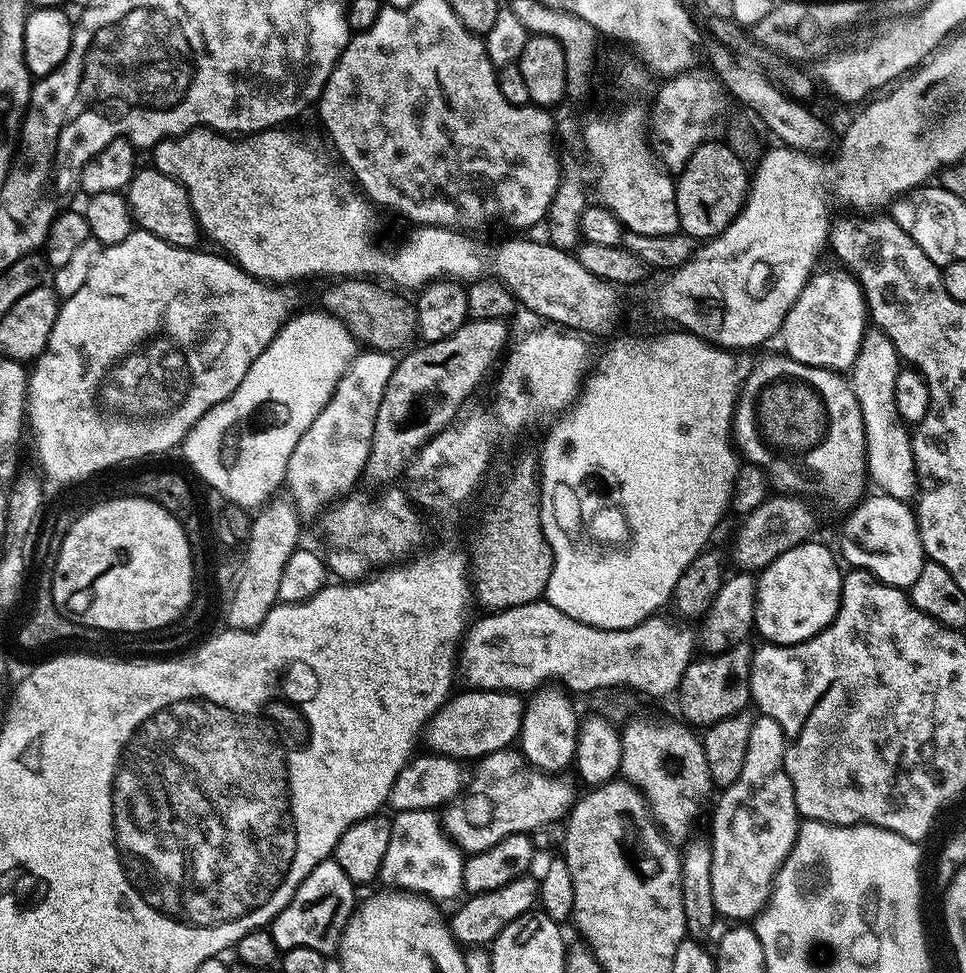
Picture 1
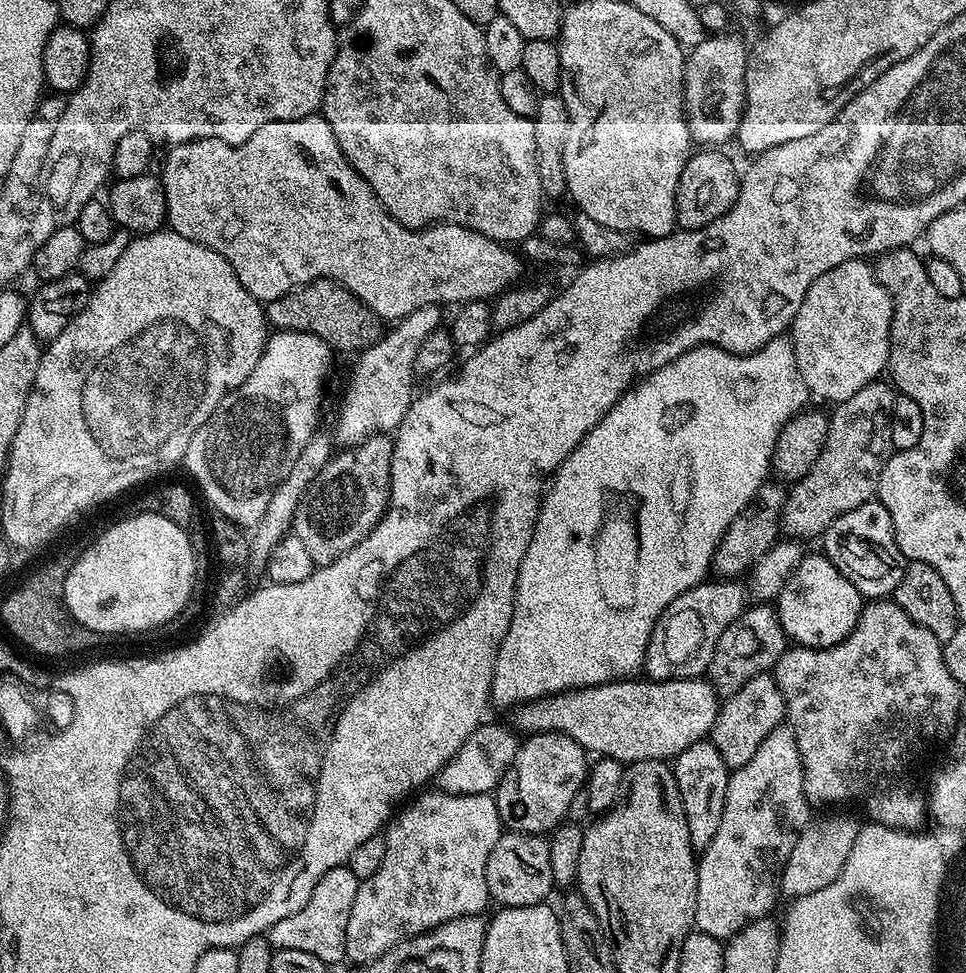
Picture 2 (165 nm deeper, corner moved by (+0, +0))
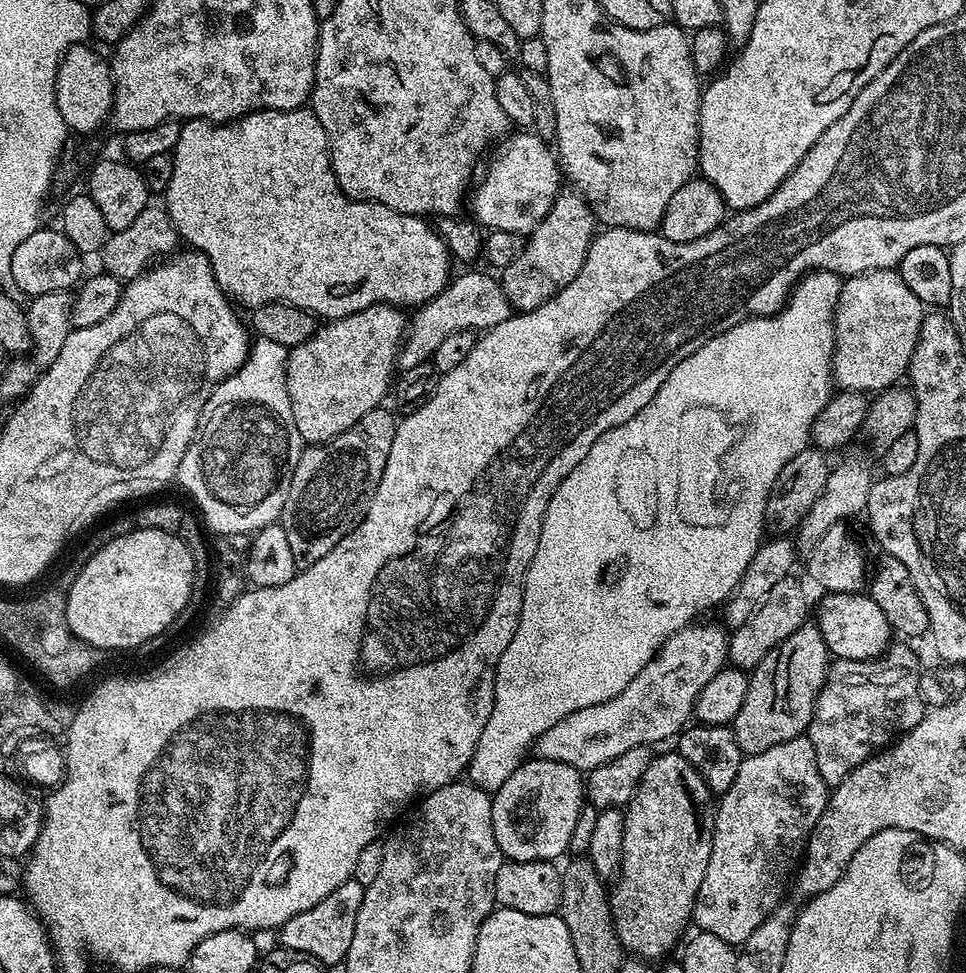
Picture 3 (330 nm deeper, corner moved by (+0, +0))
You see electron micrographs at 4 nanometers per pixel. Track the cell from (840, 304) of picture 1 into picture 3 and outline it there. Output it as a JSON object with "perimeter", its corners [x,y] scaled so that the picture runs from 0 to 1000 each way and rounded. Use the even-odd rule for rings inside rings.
{"perimeter":[[[907,276],[879,285],[871,295],[864,319],[864,396],[873,402],[896,405],[929,396],[940,381],[958,324],[958,313],[935,290],[931,279]]]}

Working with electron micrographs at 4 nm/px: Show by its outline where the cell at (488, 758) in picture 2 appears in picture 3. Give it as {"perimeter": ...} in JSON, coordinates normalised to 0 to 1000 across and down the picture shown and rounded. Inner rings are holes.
{"perimeter":[[[729,639],[712,641],[689,656],[677,676],[665,684],[660,697],[656,697],[644,713],[636,713],[636,717],[619,721],[619,726],[594,730],[594,734],[586,734],[582,742],[569,746],[565,754],[555,760],[554,780],[586,783],[586,787],[594,787],[601,795],[608,795],[619,787],[641,782],[642,777],[648,775],[648,771],[656,771],[656,767],[676,767],[695,756],[696,760],[703,757],[717,739],[720,718],[731,701],[754,682],[755,651],[744,640],[725,640]]]}

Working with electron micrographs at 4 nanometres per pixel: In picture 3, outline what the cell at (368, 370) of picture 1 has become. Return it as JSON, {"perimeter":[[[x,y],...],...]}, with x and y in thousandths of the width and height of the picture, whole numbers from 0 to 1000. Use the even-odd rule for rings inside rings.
{"perimeter":[[[480,277],[480,281],[469,283],[465,287],[458,299],[447,308],[434,313],[430,318],[431,322],[425,322],[424,332],[420,338],[420,344],[417,354],[414,355],[414,365],[412,374],[415,379],[428,378],[434,374],[446,371],[449,360],[453,360],[453,355],[466,347],[466,343],[475,341],[493,341],[494,339],[504,339],[516,335],[516,331],[524,331],[526,325],[531,324],[532,318],[529,310],[524,306],[520,298],[517,287],[505,280],[489,280],[493,277]]]}

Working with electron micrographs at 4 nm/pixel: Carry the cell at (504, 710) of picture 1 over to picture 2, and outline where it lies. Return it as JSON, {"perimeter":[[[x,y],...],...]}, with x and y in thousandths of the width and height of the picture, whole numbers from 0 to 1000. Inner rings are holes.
{"perimeter":[[[647,697],[644,699],[634,699],[630,703],[620,703],[619,705],[611,705],[610,707],[592,707],[588,711],[580,711],[577,715],[563,715],[559,719],[551,719],[548,724],[540,724],[529,729],[528,741],[529,747],[538,754],[558,754],[560,752],[579,752],[583,755],[594,758],[594,763],[598,763],[598,767],[602,767],[606,774],[614,775],[621,779],[630,781],[640,781],[643,785],[649,787],[656,783],[665,783],[666,781],[686,781],[695,782],[702,775],[706,775],[706,771],[710,771],[710,767],[714,767],[718,763],[730,760],[736,753],[739,742],[745,733],[746,716],[742,715],[741,707],[736,701],[729,697],[719,699],[672,699],[670,697]]]}

